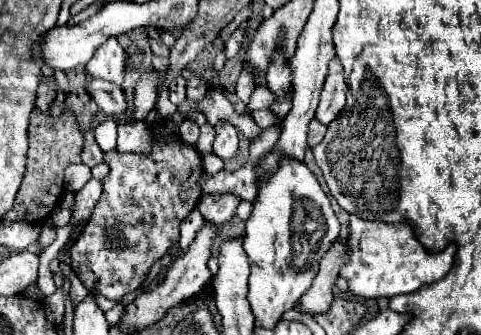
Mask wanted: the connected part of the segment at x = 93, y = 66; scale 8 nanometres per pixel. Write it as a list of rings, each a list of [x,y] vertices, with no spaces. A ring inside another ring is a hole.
[[[108,39],[102,47],[96,49],[94,57],[86,65],[88,77],[100,77],[122,87],[126,75],[126,53],[120,47],[118,39]]]

